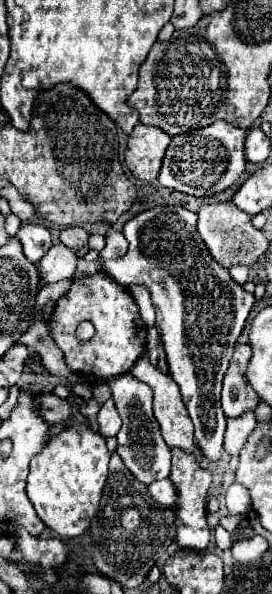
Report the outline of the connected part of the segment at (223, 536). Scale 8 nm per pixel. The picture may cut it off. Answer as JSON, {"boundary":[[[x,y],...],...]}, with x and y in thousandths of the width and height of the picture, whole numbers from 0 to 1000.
{"boundary":[[[798,884],[787,891],[790,912],[816,926],[849,924],[857,919],[857,907],[842,896],[835,896],[816,886]]]}

